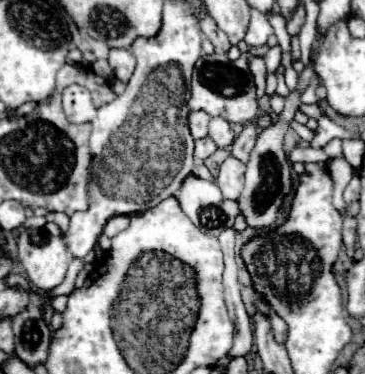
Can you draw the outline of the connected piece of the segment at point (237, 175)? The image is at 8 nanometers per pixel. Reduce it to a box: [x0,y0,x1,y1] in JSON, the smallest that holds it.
[215,155,245,199]

